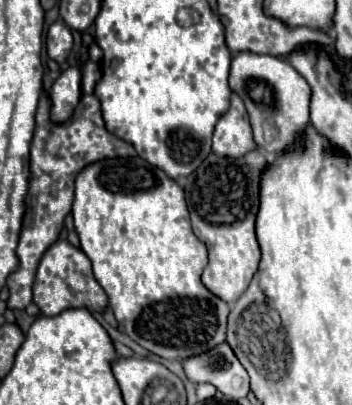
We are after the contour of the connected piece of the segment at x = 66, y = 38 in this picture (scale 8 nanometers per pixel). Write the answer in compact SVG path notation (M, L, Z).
M62 21L52 23L48 29L48 35L46 35L48 57L58 63L64 63L70 49L72 49L72 33L70 33L68 25L64 25Z

